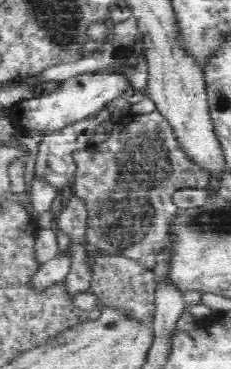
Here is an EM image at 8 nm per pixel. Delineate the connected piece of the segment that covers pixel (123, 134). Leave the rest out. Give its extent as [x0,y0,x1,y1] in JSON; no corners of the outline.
[71,109,213,271]

